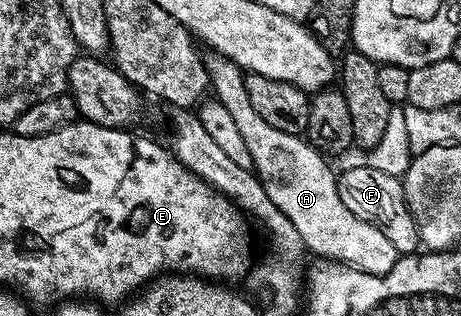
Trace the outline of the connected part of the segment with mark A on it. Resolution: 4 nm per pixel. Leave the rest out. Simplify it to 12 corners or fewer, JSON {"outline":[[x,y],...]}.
{"outline":[[207,55],[276,210],[316,256],[387,276],[400,253],[356,218],[335,169],[302,136],[268,126],[246,76]]}

